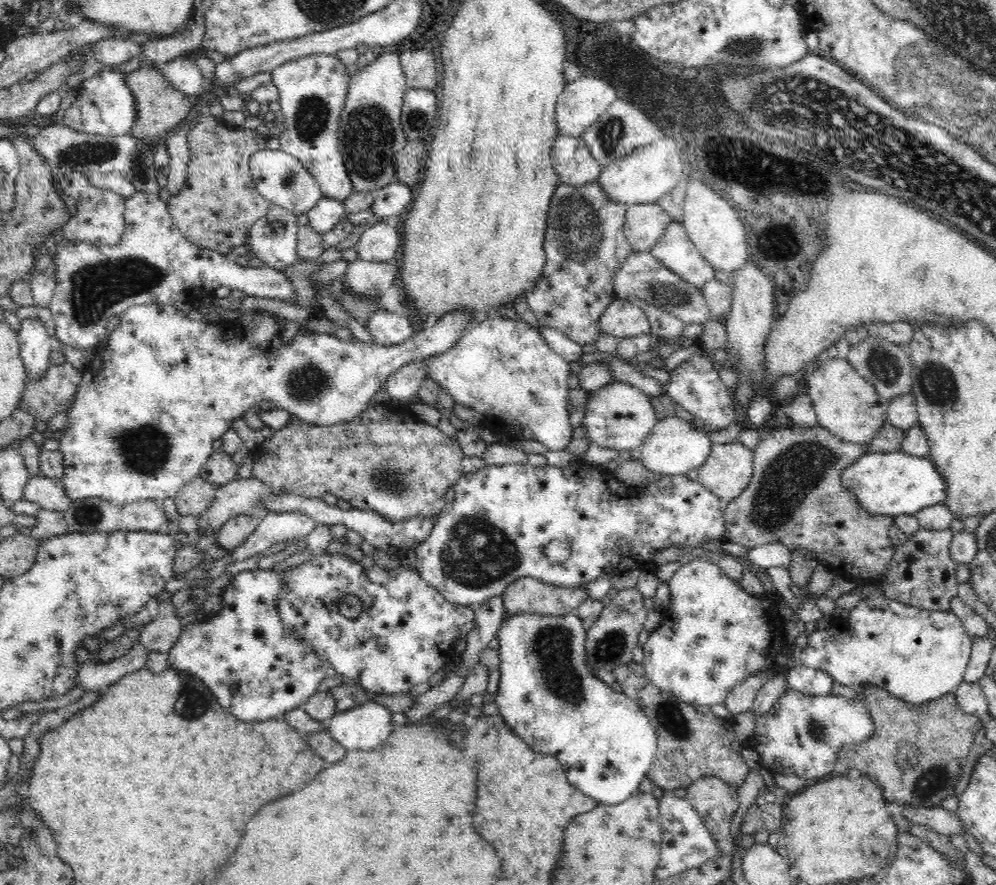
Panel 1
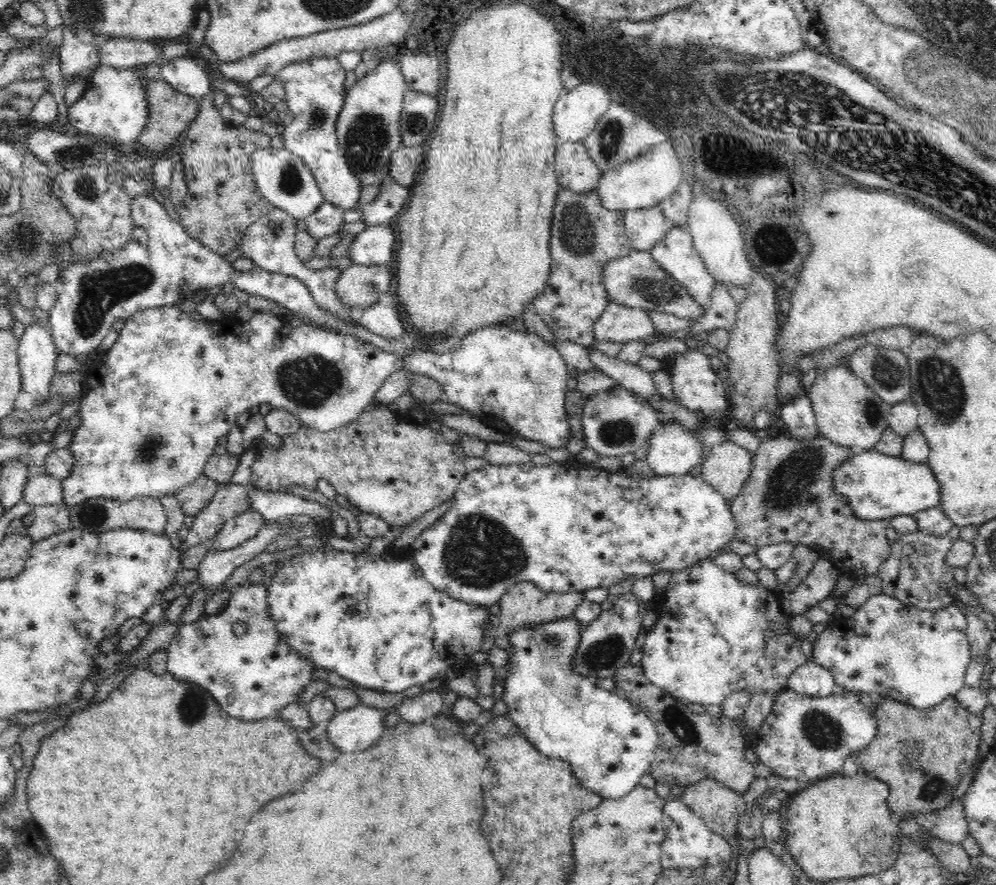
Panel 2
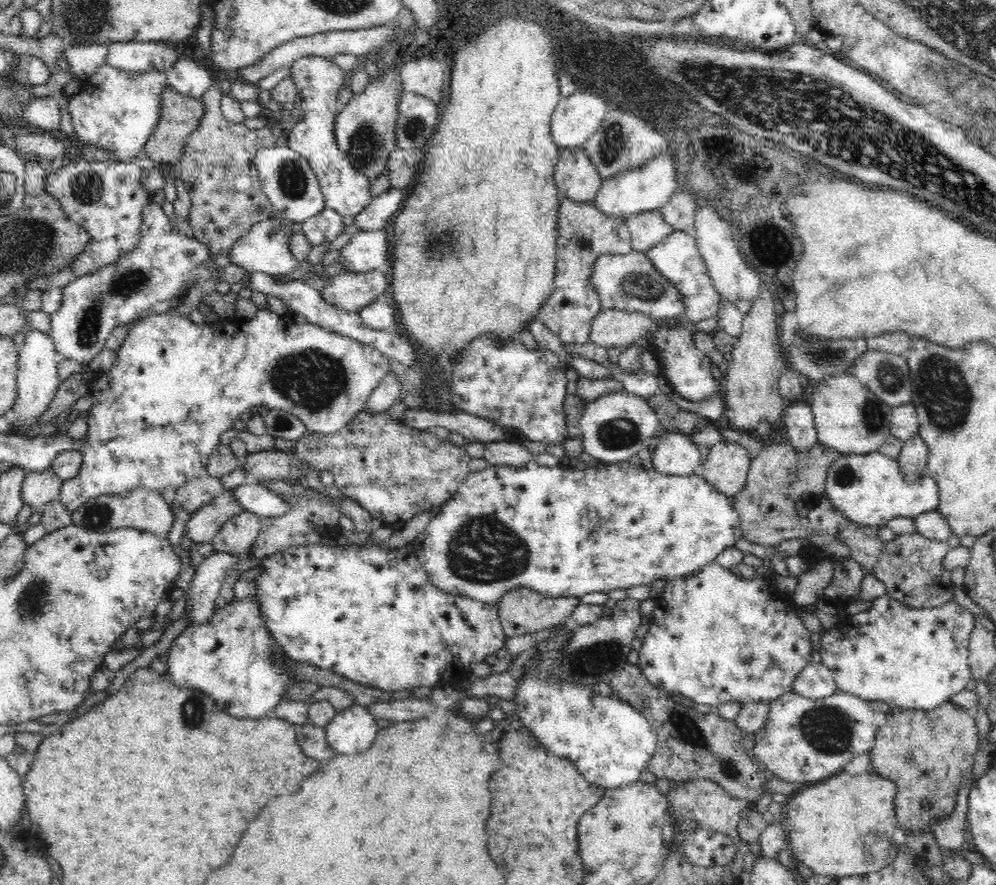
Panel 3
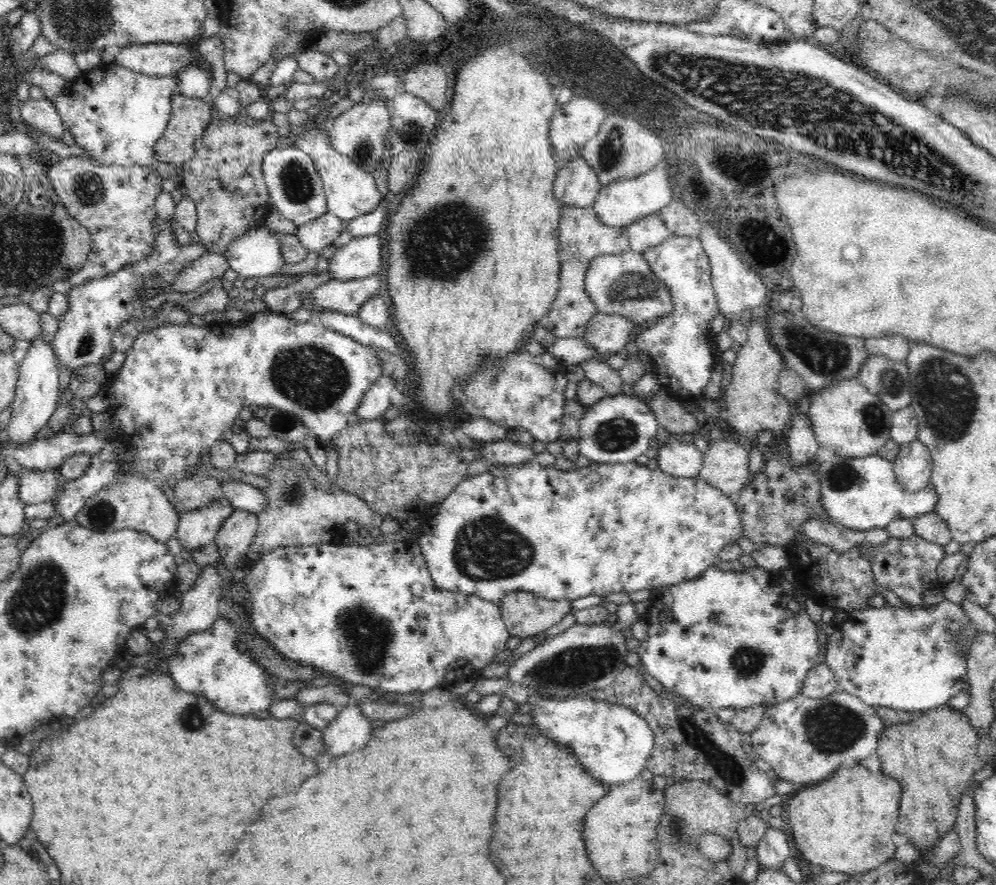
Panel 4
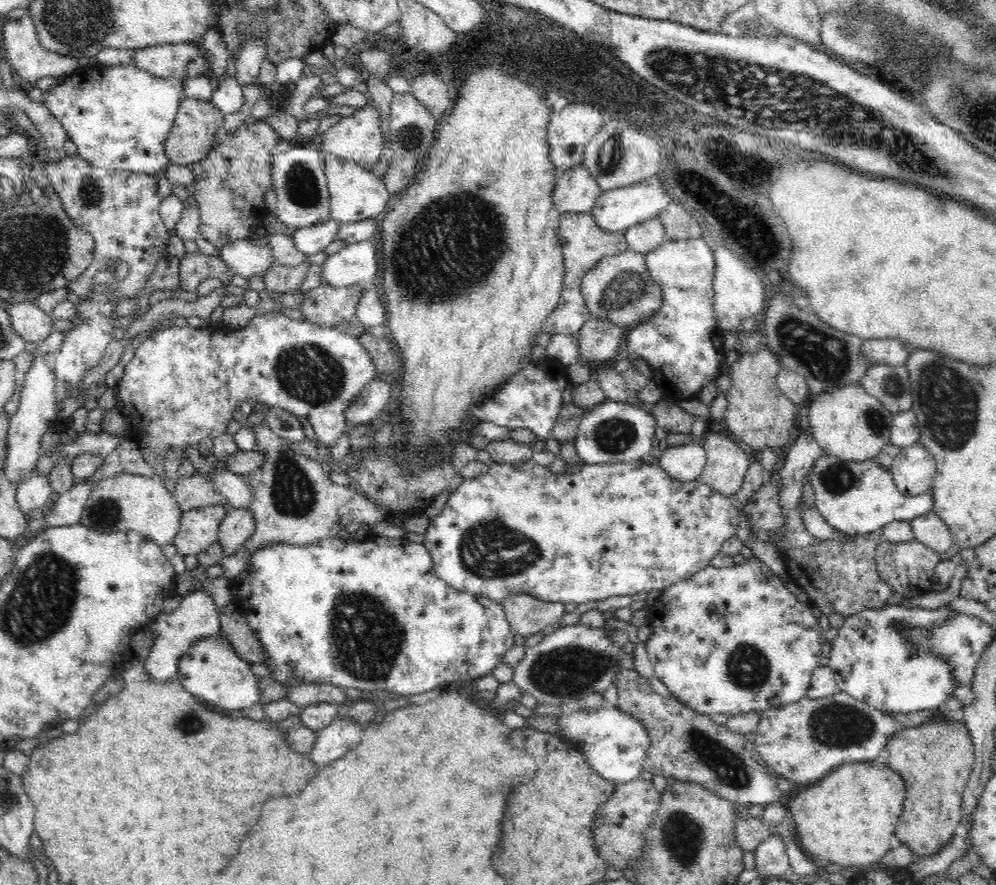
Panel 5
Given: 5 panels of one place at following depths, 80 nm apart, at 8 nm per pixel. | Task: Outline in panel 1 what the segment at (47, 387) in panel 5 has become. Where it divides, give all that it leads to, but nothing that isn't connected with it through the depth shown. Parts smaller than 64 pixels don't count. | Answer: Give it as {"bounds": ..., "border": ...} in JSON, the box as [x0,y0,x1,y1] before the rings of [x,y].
{"bounds":[17,318,55,381],"border":[[[38,318],[21,320],[17,333],[20,355],[28,371],[27,381],[43,377],[46,368],[50,368],[50,354],[55,348],[54,338],[48,335],[48,330]]]}

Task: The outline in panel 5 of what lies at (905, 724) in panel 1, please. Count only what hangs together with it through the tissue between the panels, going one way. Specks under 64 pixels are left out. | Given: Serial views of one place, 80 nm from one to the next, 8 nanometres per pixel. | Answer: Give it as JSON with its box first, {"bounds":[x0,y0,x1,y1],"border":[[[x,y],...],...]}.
{"bounds":[886,715,976,858],"border":[[[960,715],[932,719],[932,722],[896,732],[886,744],[886,751],[889,754],[887,766],[898,773],[906,784],[903,813],[900,822],[896,823],[895,836],[903,843],[904,849],[916,853],[916,858],[940,852],[950,842],[950,838],[956,835],[957,826],[962,818],[962,793],[968,785],[976,763],[975,745],[968,728]]]}

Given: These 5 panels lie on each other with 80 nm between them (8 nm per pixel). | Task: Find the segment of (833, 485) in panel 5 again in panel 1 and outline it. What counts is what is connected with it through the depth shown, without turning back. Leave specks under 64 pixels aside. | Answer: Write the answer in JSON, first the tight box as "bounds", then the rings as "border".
{"bounds":[841,450,948,517],"border":[[[874,450],[862,454],[842,472],[841,481],[846,489],[856,495],[861,508],[869,514],[893,517],[914,515],[924,508],[944,503],[948,488],[942,473],[928,455],[912,456],[903,450],[887,453]]]}

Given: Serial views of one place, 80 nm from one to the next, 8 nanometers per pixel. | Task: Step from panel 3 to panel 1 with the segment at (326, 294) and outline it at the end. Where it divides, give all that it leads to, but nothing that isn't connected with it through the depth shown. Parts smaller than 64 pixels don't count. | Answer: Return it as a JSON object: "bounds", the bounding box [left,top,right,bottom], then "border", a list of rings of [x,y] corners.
{"bounds":[342,259,398,299],"border":[[[359,259],[349,263],[342,282],[357,296],[380,299],[380,295],[395,284],[398,272],[394,259],[384,262]]]}

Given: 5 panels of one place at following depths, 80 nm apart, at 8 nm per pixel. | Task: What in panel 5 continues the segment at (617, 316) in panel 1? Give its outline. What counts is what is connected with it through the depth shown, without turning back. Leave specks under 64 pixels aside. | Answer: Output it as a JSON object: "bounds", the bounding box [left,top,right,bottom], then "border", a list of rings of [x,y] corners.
{"bounds":[576,319,624,364],"border":[[[588,319],[576,334],[582,364],[612,361],[624,340],[624,327],[608,320]]]}

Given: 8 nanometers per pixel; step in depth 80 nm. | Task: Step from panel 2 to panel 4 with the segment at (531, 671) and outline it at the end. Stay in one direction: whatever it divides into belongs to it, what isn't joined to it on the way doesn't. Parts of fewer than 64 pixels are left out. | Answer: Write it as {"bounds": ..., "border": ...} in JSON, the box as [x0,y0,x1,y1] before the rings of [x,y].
{"bounds":[528,694,656,786],"border":[[[531,694],[528,703],[532,709],[530,715],[534,718],[535,728],[540,730],[548,739],[573,752],[574,757],[580,759],[580,763],[584,765],[584,770],[594,780],[607,786],[624,784],[639,778],[642,770],[646,769],[647,761],[656,745],[655,735],[646,720],[630,708],[617,703],[610,704],[606,700],[593,701],[588,696],[556,698]]]}

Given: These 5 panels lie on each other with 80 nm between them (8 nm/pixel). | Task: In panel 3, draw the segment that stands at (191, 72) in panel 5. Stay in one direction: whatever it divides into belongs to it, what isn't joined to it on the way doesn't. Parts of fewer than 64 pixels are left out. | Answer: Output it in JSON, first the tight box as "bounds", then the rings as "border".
{"bounds":[106,42,180,72],"border":[[[108,42],[106,64],[120,70],[165,72],[180,54],[162,42]]]}

